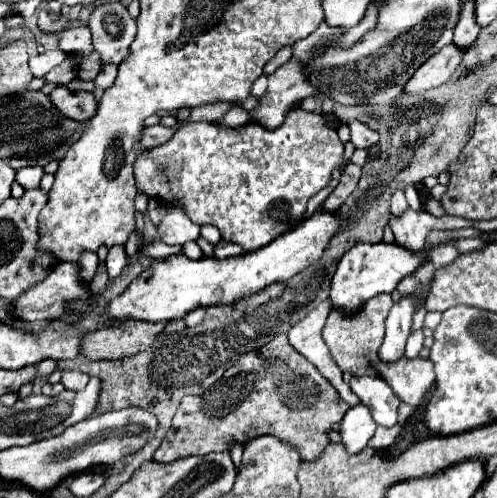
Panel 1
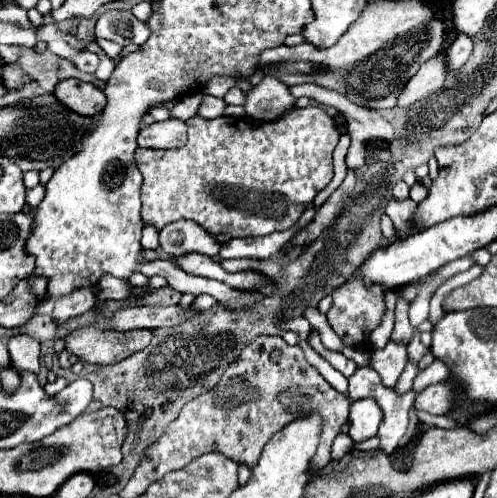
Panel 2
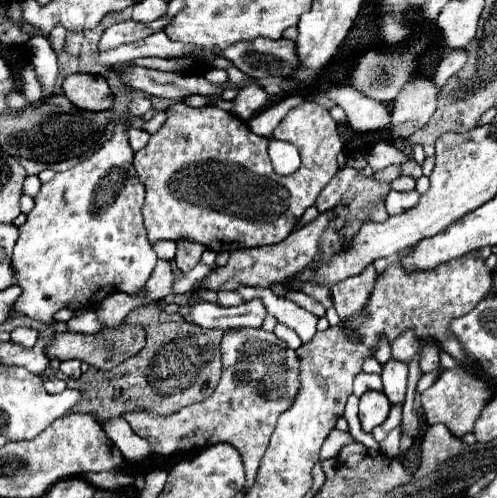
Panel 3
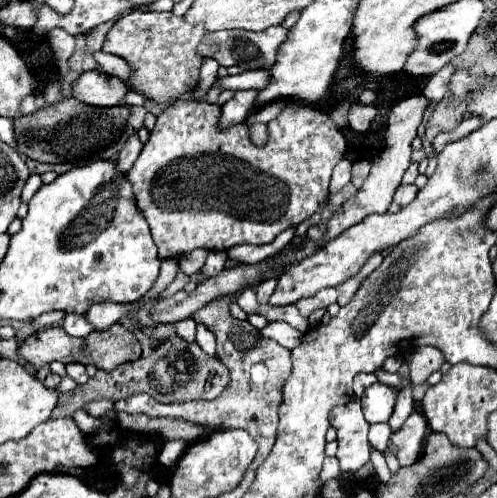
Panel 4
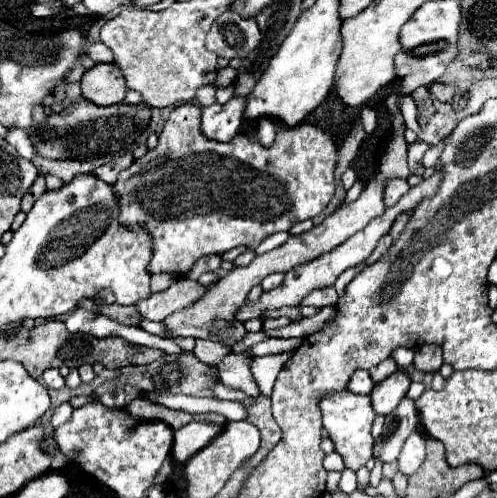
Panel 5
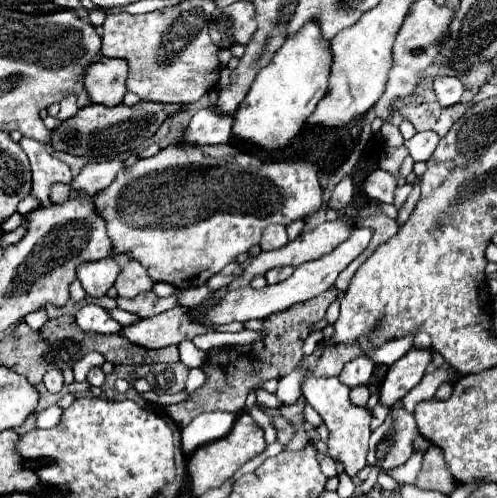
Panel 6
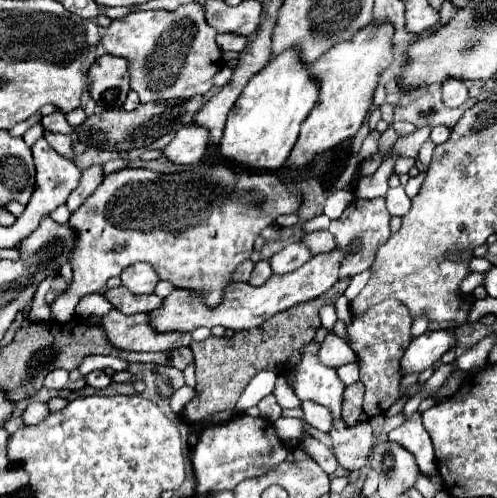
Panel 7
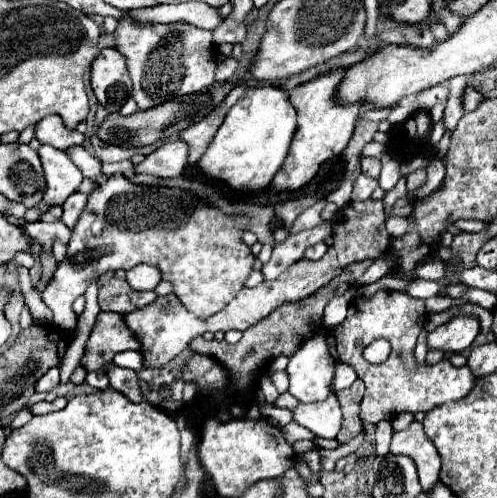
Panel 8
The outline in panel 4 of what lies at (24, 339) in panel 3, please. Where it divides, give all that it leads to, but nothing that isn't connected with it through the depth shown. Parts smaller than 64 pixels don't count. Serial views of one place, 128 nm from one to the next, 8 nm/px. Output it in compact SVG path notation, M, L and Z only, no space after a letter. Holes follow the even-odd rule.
M50 312L50 314L42 314L42 316L38 316L36 320L32 320L32 326L34 326L34 328L52 326L52 324L58 324L58 322L62 322L62 318L64 318L64 316L66 316L64 312Z

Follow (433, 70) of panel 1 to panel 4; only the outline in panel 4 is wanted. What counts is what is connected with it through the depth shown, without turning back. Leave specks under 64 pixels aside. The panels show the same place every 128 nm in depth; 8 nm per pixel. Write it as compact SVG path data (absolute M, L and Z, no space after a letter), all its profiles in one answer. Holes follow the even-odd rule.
M414 96L414 98L406 98L402 102L398 102L392 112L390 112L390 118L388 118L388 130L386 130L386 150L384 154L380 154L374 162L372 162L372 170L370 170L370 176L368 180L364 182L364 186L358 190L358 194L354 198L350 198L328 222L328 234L324 238L324 242L332 240L334 236L338 236L340 232L344 232L346 228L362 222L368 214L386 214L390 202L392 202L392 196L396 192L396 188L400 186L400 180L402 180L402 174L404 170L408 168L410 164L410 154L412 154L412 140L416 138L416 130L418 126L422 124L424 116L426 116L426 110L428 108L434 108L436 104L432 100L428 100L426 96Z

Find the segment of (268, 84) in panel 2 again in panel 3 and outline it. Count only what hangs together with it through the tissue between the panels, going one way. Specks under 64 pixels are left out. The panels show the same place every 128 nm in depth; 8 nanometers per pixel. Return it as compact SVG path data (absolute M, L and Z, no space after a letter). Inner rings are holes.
M248 84L244 86L236 100L234 100L234 116L238 116L240 120L250 120L254 114L262 112L266 108L266 102L268 102L268 94L262 86L258 84Z

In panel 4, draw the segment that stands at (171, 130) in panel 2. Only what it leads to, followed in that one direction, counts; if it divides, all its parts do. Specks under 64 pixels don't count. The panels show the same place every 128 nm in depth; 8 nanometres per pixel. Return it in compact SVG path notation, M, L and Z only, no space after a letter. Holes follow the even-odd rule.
M130 134L128 140L126 140L126 146L124 146L122 152L118 154L118 162L116 162L116 166L120 166L122 172L128 172L128 170L132 168L134 160L138 158L140 150L142 150L142 142L140 142L138 134Z

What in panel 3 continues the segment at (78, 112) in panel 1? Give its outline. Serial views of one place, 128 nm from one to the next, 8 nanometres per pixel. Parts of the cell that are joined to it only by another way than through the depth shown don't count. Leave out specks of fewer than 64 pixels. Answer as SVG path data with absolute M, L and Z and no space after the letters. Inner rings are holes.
M72 74L64 78L62 84L64 96L80 110L88 112L102 112L110 110L114 102L114 94L104 80L104 76L92 74Z

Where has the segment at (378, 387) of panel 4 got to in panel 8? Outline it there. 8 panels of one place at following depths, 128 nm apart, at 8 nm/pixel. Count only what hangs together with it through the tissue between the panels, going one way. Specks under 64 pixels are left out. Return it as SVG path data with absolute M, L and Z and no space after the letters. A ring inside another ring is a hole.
M458 316L448 324L438 326L436 330L428 332L428 350L440 352L462 352L466 350L480 332L480 324L472 316Z

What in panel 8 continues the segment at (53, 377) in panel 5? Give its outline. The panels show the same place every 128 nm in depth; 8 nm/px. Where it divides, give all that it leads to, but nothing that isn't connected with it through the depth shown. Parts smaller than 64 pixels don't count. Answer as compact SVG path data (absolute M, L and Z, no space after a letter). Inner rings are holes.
M50 368L36 384L38 392L50 392L54 386L60 384L60 368Z

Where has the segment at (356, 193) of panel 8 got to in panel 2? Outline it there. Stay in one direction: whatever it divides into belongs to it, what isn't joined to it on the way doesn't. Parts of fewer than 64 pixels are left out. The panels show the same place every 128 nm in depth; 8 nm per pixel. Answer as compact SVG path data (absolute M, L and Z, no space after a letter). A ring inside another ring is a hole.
M390 200L390 202L388 202L386 214L392 218L398 236L404 236L404 234L412 234L412 232L414 232L412 216L414 216L416 208L418 208L418 206L416 206L414 200L404 200L404 202Z

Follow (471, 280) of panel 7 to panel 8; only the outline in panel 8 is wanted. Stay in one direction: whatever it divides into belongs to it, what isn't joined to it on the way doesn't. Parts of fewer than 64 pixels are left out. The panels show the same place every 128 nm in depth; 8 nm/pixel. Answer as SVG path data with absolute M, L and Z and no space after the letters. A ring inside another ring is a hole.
M432 296L432 298L426 298L426 300L424 300L426 314L442 312L442 310L446 310L452 302L454 302L454 298L452 298L452 296Z

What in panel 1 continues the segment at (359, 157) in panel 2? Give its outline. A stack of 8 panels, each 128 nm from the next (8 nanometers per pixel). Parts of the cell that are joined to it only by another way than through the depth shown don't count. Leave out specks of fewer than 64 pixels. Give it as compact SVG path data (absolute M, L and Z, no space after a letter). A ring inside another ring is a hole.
M352 120L348 126L350 126L350 140L356 148L370 148L378 142L378 134L368 126L364 126L362 122Z

